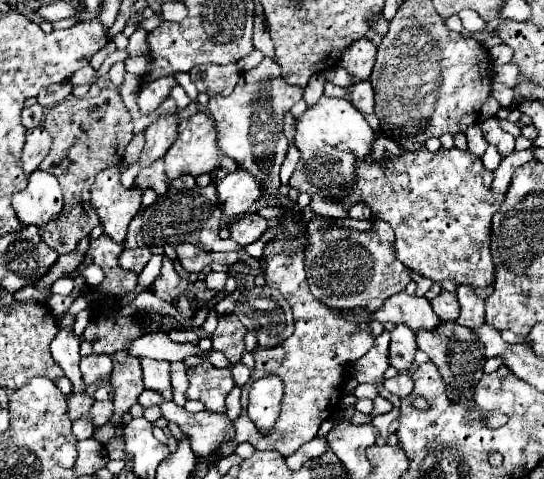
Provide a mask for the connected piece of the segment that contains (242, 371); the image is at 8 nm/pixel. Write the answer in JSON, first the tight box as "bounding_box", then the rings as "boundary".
{"bounding_box":[232,361,250,387],"boundary":[[[240,361],[236,365],[232,365],[232,375],[234,375],[234,381],[238,387],[242,387],[248,379],[250,379],[250,369]]]}

